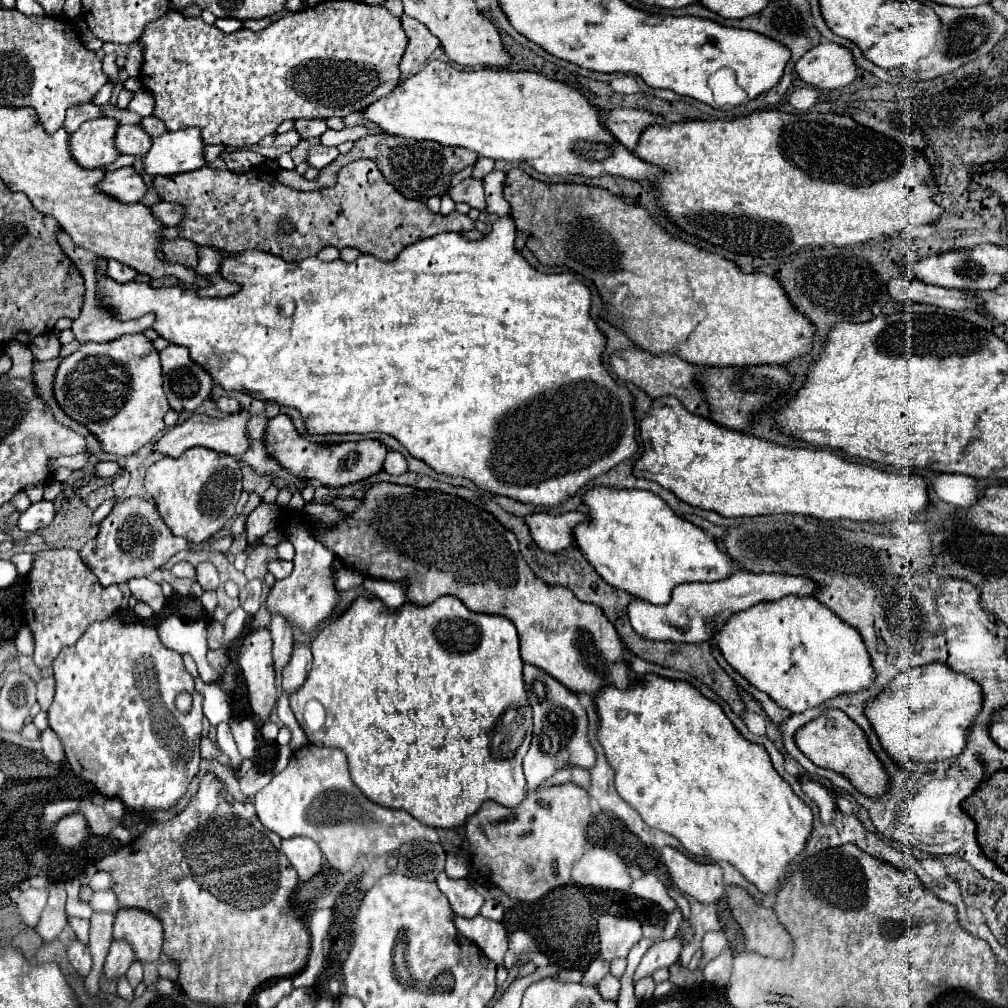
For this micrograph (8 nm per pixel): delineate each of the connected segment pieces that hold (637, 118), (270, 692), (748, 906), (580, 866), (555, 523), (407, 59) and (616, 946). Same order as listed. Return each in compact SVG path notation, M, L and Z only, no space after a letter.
M619 108L611 112L603 110L603 120L607 130L629 150L637 148L639 136L647 128L659 124L659 116L647 110L631 110L631 108Z
M257 628L249 632L241 644L237 662L241 666L249 702L253 712L265 722L275 706L275 670L271 658L271 634L267 628Z
M727 886L727 902L731 908L733 918L739 922L743 934L745 934L745 948L751 952L757 952L761 956L771 956L771 958L789 958L793 952L791 946L791 936L789 932L777 924L775 912L771 908L765 908L761 902L757 902L747 890L743 890L741 886Z
M603 848L587 850L573 866L573 880L581 886L609 888L627 892L633 878L629 866L617 856L617 852L603 852Z
M567 512L561 516L553 514L533 514L527 516L525 522L531 530L533 540L545 552L563 552L575 544L575 526L587 522L585 512Z
M409 16L401 18L401 26L403 26L405 34L409 36L409 46L401 60L401 78L407 78L425 66L425 62L435 52L435 48L439 48L439 40L435 36L431 36L427 26L423 26L421 22L417 22Z
M604 914L597 919L599 930L599 954L607 962L613 958L627 958L631 946L643 936L642 923L635 917L618 917Z

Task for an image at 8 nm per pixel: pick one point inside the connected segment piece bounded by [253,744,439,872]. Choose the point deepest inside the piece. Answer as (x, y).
(314, 796)

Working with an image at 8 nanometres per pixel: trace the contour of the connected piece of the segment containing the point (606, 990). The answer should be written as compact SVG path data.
M607 974L607 976L599 982L599 990L601 990L603 998L617 1000L617 996L619 996L619 980L617 980L613 974Z

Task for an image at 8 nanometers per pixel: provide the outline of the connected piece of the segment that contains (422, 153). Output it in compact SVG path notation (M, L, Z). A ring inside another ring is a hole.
M385 132L375 134L375 136L367 136L355 142L353 150L349 154L339 154L337 160L333 160L329 166L319 170L319 176L315 180L305 180L301 174L297 174L295 170L277 170L277 180L289 188L295 190L319 190L323 186L329 186L335 182L337 170L349 162L355 160L375 160L379 172L385 176L385 180L395 186L397 192L401 192L405 198L413 198L413 200L421 200L425 202L431 196L441 196L443 192L449 190L451 186L451 178L453 174L457 174L459 170L463 170L469 164L477 162L477 154L469 152L465 148L443 148L441 144L431 144L431 142L417 142L417 140L403 140L403 138L395 138L395 136L387 136Z

